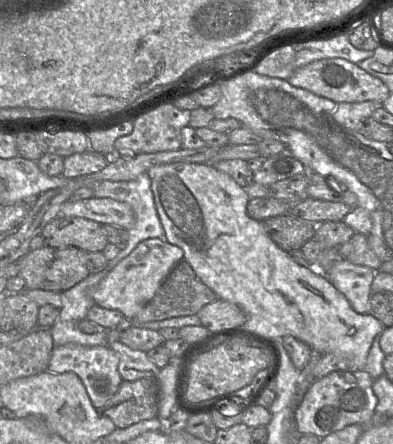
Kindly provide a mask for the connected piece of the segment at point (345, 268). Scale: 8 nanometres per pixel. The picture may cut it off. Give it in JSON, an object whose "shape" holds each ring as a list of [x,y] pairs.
{"shape":[[[337,258],[326,271],[326,277],[357,313],[369,314],[371,284],[376,271]]]}

